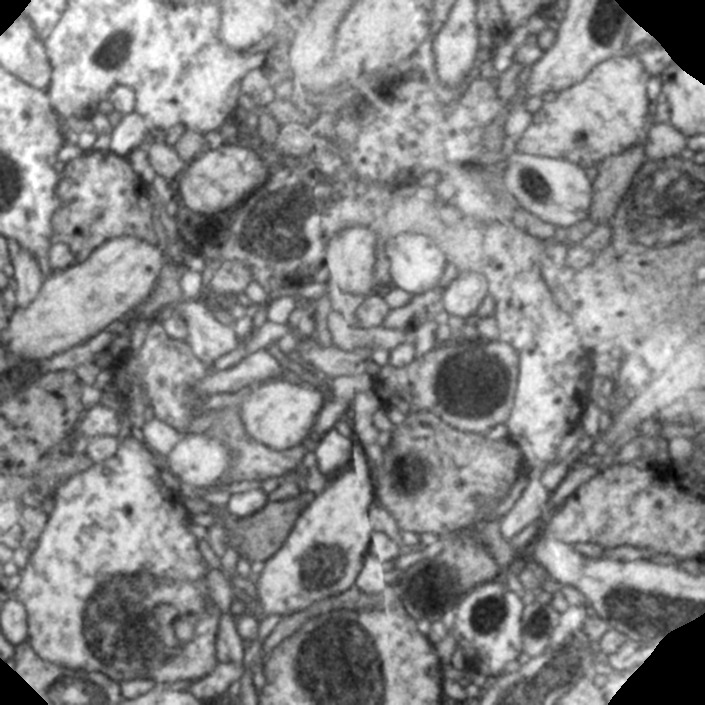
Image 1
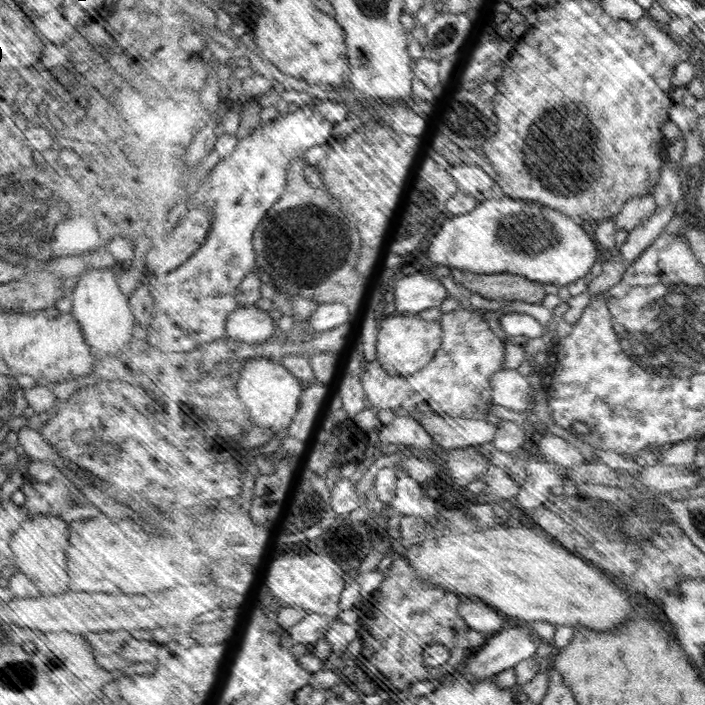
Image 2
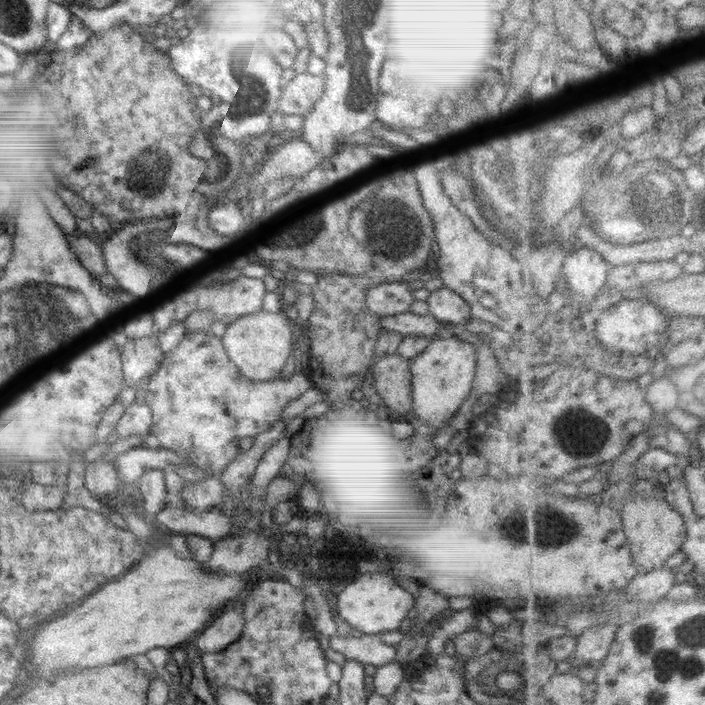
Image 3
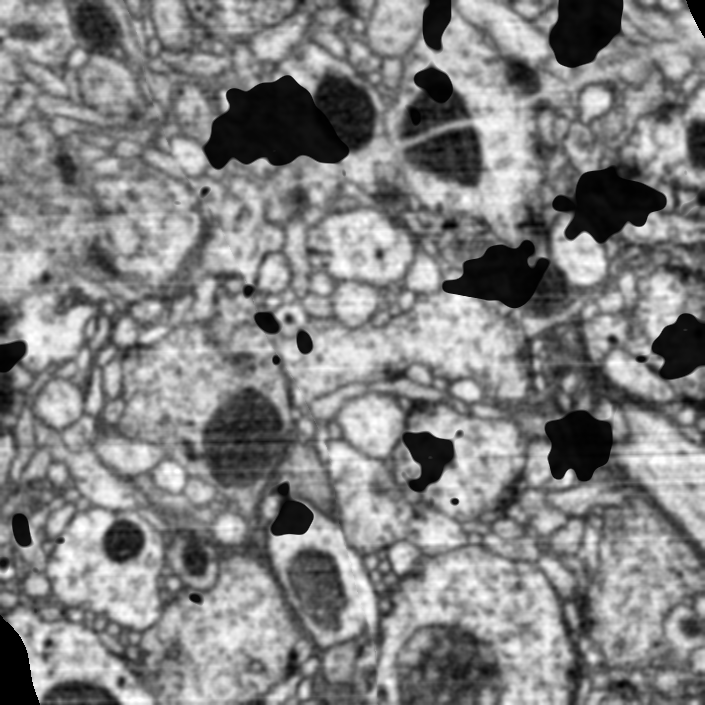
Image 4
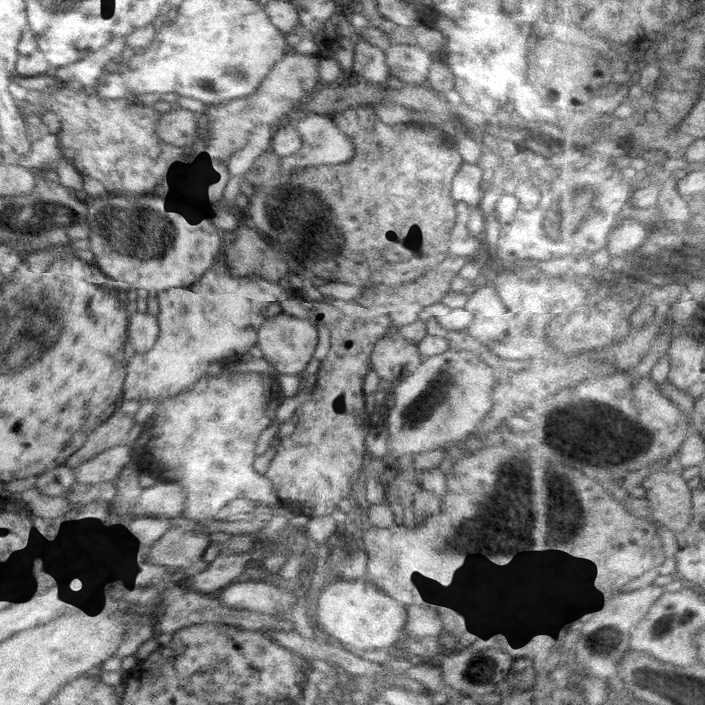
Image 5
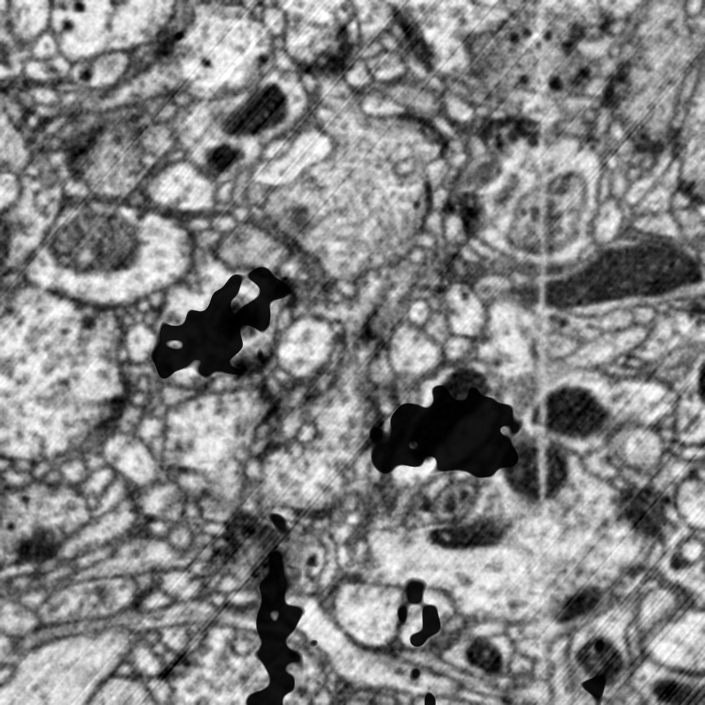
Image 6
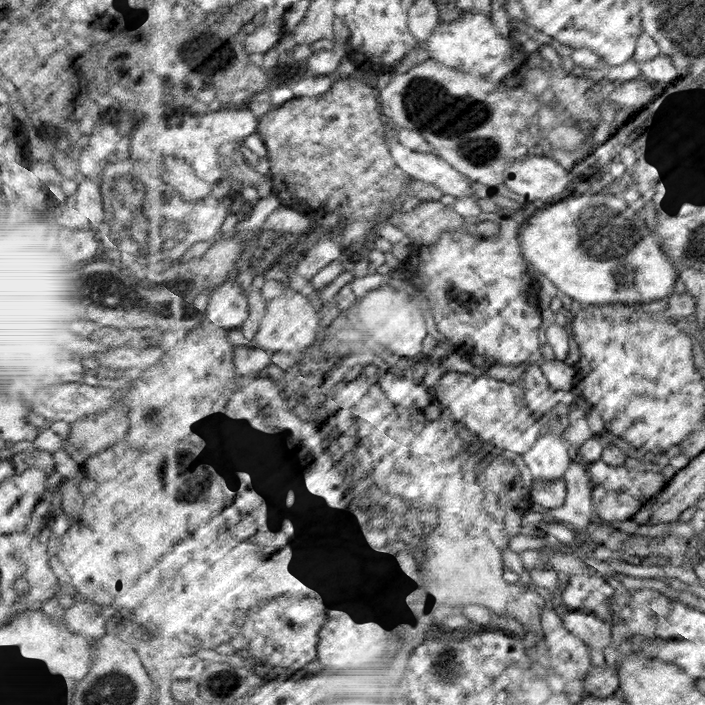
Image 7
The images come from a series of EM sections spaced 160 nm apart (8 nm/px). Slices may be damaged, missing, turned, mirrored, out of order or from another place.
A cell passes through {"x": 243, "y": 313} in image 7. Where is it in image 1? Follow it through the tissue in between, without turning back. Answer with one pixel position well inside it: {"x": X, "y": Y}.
{"x": 462, "y": 297}

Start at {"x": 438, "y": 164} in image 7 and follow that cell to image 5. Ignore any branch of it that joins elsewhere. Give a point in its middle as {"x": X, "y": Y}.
{"x": 321, "y": 143}

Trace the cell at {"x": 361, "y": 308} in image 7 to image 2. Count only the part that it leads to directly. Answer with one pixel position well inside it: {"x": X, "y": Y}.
{"x": 409, "y": 347}

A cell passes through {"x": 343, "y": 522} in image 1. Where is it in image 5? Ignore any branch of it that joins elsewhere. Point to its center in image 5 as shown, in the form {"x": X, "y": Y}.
{"x": 138, "y": 243}

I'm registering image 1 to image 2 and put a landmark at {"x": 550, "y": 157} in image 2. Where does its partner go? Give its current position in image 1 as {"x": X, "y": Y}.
{"x": 344, "y": 648}

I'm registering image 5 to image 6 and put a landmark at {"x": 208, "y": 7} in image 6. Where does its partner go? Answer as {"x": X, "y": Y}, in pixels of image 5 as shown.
{"x": 199, "y": 2}

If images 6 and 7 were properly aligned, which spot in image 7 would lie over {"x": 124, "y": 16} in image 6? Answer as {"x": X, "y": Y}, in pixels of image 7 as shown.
{"x": 572, "y": 8}

